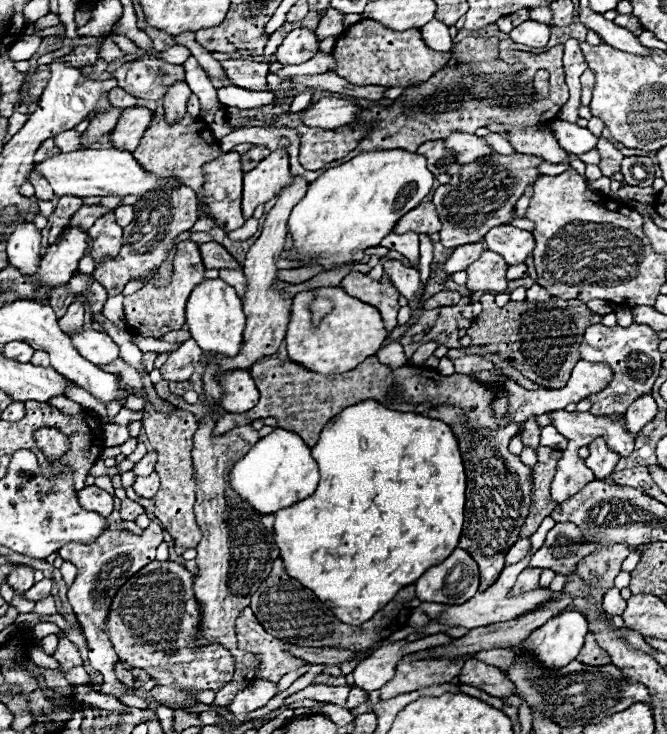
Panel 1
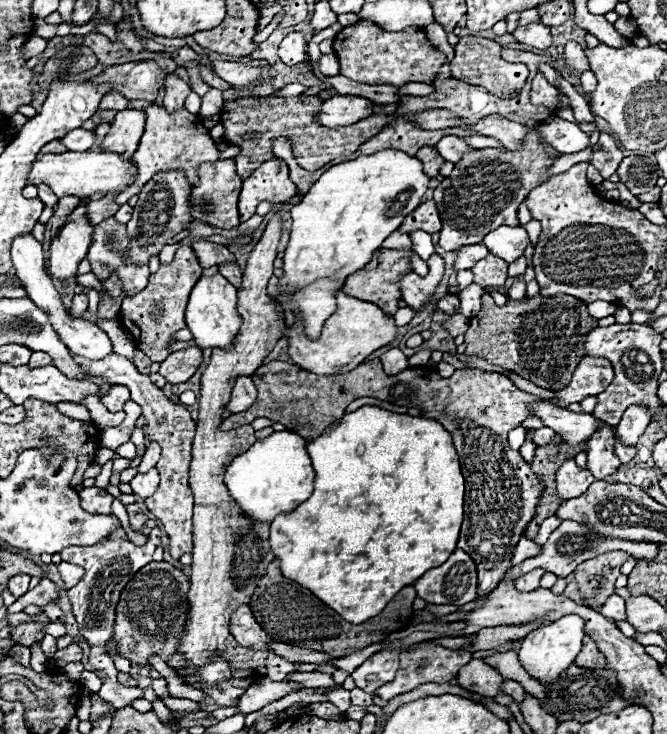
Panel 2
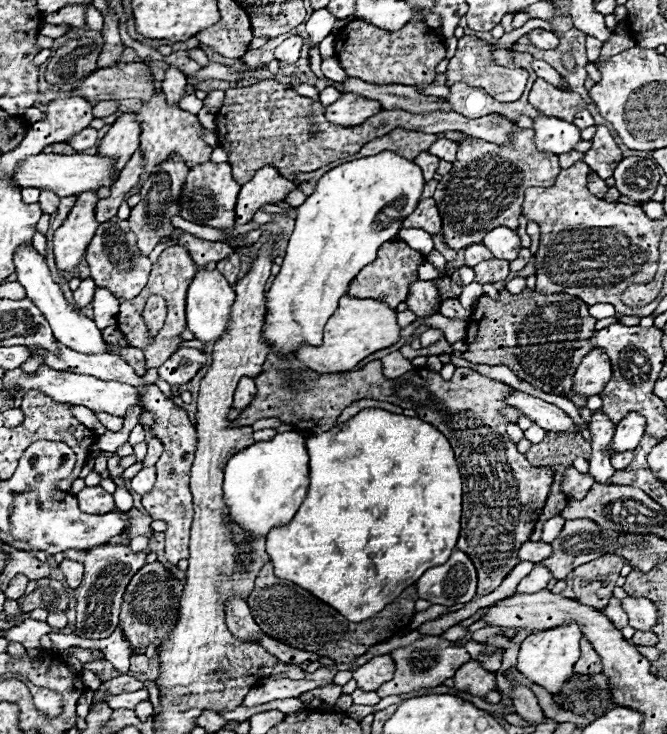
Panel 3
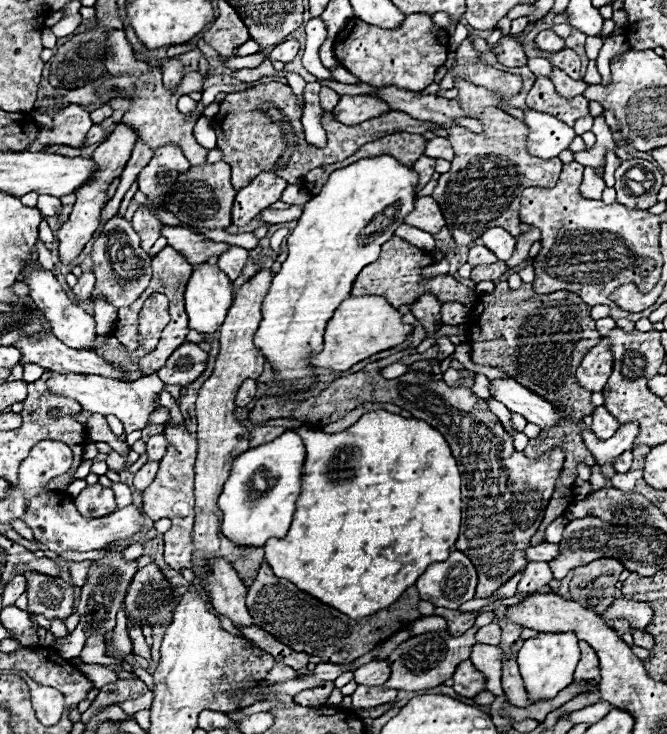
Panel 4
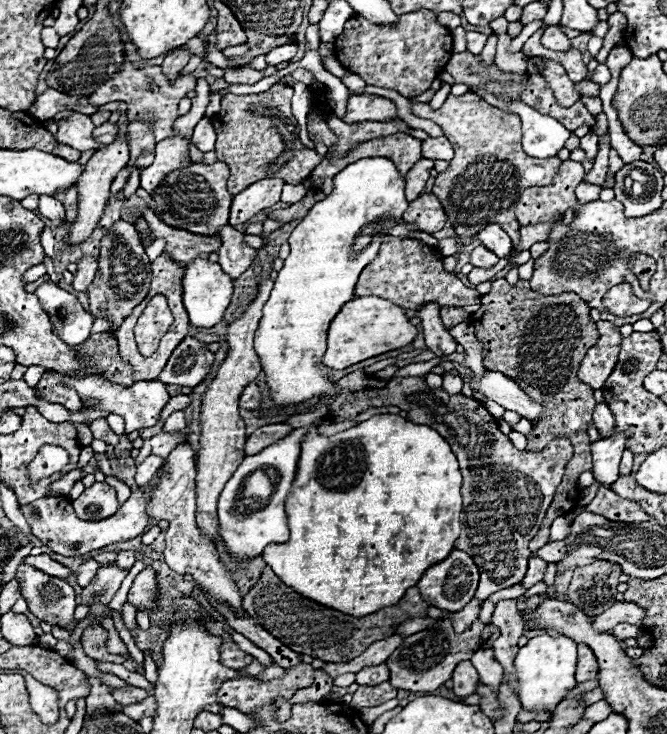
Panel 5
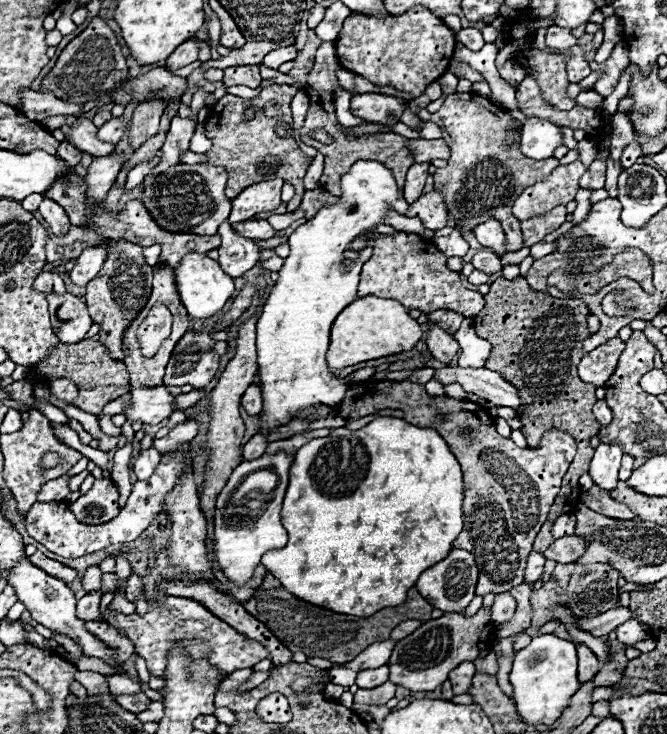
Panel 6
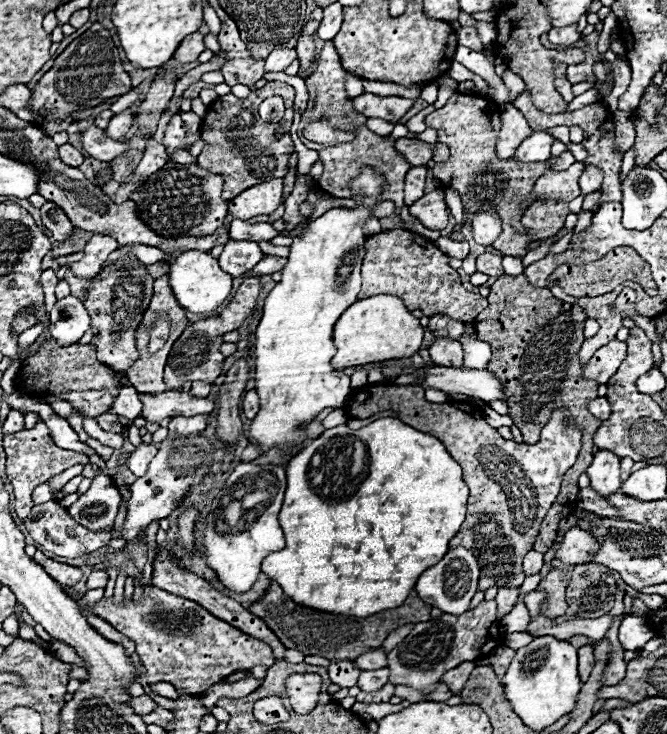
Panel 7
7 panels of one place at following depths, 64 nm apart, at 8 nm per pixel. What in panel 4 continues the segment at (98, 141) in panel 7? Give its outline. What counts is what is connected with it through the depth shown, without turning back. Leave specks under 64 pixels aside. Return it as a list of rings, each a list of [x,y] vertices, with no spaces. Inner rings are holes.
[[[70,104],[66,108],[60,108],[54,116],[54,128],[42,128],[38,132],[36,142],[28,148],[30,152],[40,152],[44,146],[52,144],[66,144],[72,148],[84,148],[84,140],[88,136],[88,128],[92,128],[90,114],[84,110],[84,106]]]

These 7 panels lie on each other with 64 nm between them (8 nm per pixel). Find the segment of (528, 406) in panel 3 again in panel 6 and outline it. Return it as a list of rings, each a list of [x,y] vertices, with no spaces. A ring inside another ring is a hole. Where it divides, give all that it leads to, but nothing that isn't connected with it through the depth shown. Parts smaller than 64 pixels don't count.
[[[446,366],[436,370],[434,380],[438,380],[442,386],[458,382],[468,394],[476,394],[482,400],[508,408],[520,408],[520,398],[516,388],[508,384],[498,372],[492,372],[488,368]]]

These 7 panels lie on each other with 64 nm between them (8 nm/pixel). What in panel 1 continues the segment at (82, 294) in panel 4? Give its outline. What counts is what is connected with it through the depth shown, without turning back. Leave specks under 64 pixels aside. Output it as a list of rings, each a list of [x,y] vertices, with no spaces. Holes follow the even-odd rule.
[[[84,300],[72,302],[68,312],[60,318],[60,328],[64,332],[76,332],[80,326],[84,326],[84,314],[86,314],[86,302]]]

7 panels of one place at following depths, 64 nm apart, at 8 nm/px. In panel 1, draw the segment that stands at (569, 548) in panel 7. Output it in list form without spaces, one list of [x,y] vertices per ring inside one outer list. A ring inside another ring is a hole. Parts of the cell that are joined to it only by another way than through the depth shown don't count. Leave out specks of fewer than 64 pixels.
[[[520,538],[506,554],[506,564],[516,564],[520,562],[526,554],[530,552],[530,540],[528,538]]]

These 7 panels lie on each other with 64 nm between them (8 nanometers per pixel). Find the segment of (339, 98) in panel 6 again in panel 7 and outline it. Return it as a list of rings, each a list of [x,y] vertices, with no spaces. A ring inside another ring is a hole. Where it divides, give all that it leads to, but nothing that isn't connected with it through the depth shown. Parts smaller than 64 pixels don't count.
[[[368,118],[365,125],[368,129],[382,137],[391,135],[394,128],[394,124],[379,118]]]

